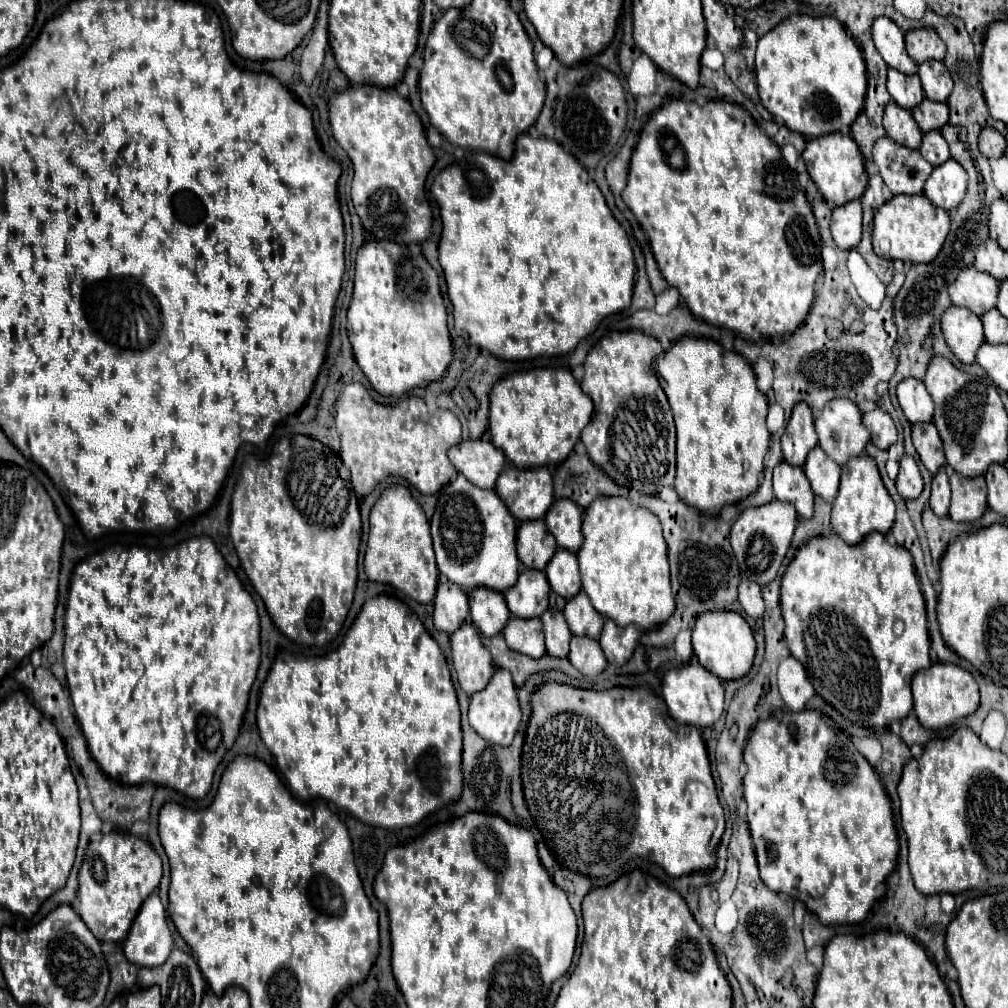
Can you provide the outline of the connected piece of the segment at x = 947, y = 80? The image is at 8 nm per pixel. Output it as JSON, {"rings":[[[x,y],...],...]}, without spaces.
{"rings":[[[925,60],[919,64],[919,78],[923,84],[923,92],[929,100],[935,102],[947,102],[951,90],[953,90],[953,78],[943,62],[939,60]]]}

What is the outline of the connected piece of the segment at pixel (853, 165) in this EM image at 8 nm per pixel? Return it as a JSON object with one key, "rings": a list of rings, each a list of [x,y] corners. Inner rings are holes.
{"rings":[[[841,132],[825,134],[811,138],[803,152],[803,160],[807,164],[807,172],[815,186],[821,190],[823,198],[835,206],[841,206],[853,198],[861,198],[867,188],[867,172],[863,164],[863,156],[851,136],[843,136]]]}

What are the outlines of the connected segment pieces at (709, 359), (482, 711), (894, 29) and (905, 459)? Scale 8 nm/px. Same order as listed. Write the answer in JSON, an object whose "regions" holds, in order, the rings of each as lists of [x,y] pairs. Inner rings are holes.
{"regions":[[[[683,336],[655,360],[655,374],[669,398],[677,426],[675,490],[679,498],[701,512],[717,514],[725,504],[745,500],[753,494],[759,486],[763,460],[769,448],[769,430],[765,426],[767,396],[759,390],[749,362],[733,350],[725,350],[715,340]]],[[[497,668],[493,678],[489,680],[489,684],[471,696],[469,724],[481,738],[485,738],[493,744],[499,744],[499,746],[509,746],[513,742],[517,728],[519,728],[519,722],[521,722],[521,708],[517,702],[515,684],[509,676],[509,670]]],[[[877,18],[873,22],[871,34],[873,34],[873,42],[875,42],[877,52],[891,68],[897,68],[901,72],[917,72],[917,64],[905,52],[903,32],[893,20]]],[[[901,456],[899,460],[899,474],[897,474],[897,490],[899,494],[907,500],[907,498],[917,498],[923,490],[923,478],[919,472],[919,464],[915,462],[913,456]]]]}

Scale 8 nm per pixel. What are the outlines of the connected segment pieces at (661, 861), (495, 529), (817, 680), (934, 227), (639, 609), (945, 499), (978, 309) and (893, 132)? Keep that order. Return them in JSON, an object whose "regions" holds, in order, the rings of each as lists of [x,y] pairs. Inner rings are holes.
{"regions":[[[[547,682],[541,684],[531,694],[531,716],[525,730],[525,744],[521,754],[521,782],[525,792],[525,802],[529,806],[529,812],[537,824],[537,828],[543,834],[545,844],[555,854],[555,858],[569,870],[587,874],[587,876],[609,876],[615,872],[623,862],[627,862],[631,856],[643,856],[657,862],[669,876],[685,876],[693,872],[707,872],[717,864],[717,846],[721,842],[721,836],[725,832],[725,814],[717,798],[715,780],[711,776],[711,766],[707,758],[707,748],[701,738],[701,732],[695,732],[695,726],[691,724],[675,724],[669,720],[669,714],[665,712],[665,702],[645,690],[645,688],[623,688],[615,686],[603,692],[595,690],[583,690],[569,684],[559,682]]],[[[461,474],[439,492],[437,508],[431,518],[437,568],[459,588],[471,590],[475,586],[489,586],[497,592],[509,588],[521,568],[515,554],[515,534],[517,522],[505,504],[501,504],[497,492],[477,488]]],[[[871,532],[863,538],[861,544],[849,546],[845,544],[837,534],[831,536],[815,536],[807,544],[799,548],[795,558],[789,562],[783,580],[781,580],[781,614],[785,620],[785,640],[789,646],[789,652],[805,666],[807,676],[815,688],[815,692],[827,700],[833,708],[837,708],[847,720],[851,720],[857,726],[871,726],[871,728],[887,728],[891,722],[903,720],[911,708],[913,708],[913,696],[911,696],[911,678],[915,670],[927,668],[931,664],[929,658],[929,634],[927,634],[927,616],[925,616],[925,600],[919,588],[919,580],[913,568],[913,558],[909,552],[897,544],[887,544],[885,536],[879,532]]],[[[923,194],[893,196],[873,214],[873,250],[877,256],[883,258],[929,262],[941,250],[947,234],[949,234],[947,210],[933,206]]],[[[597,496],[583,512],[583,544],[577,560],[583,590],[605,618],[649,630],[673,614],[667,548],[659,518],[651,510],[633,506],[623,496]]],[[[939,468],[939,472],[933,476],[933,484],[931,484],[931,498],[929,498],[929,506],[933,508],[933,512],[937,516],[947,516],[947,508],[949,508],[949,474],[947,468]]],[[[973,266],[963,268],[957,280],[949,286],[951,302],[955,306],[971,310],[977,316],[995,306],[997,292],[999,292],[999,282],[987,272],[979,272]]],[[[889,102],[885,106],[883,114],[883,128],[889,138],[893,138],[897,144],[905,144],[907,148],[919,148],[923,132],[917,128],[917,122],[913,120],[911,112],[901,108],[895,102]]]]}

